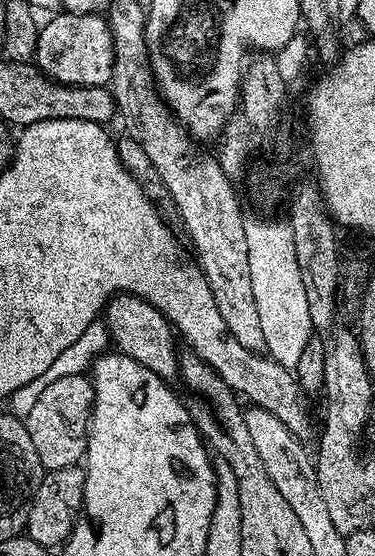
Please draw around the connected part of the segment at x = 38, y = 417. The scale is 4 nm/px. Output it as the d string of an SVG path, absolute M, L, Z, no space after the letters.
M85 374L61 377L40 394L24 422L28 437L32 437L32 445L36 445L36 453L46 471L64 469L83 462L86 454L86 432L93 410L94 385Z

